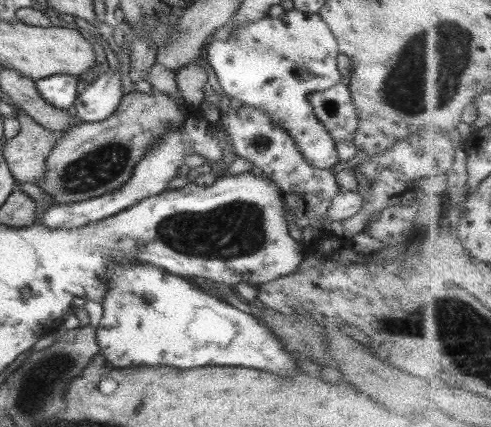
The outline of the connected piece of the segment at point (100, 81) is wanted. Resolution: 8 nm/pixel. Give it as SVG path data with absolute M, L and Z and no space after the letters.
M107 68L103 75L87 84L71 107L76 122L99 122L113 114L124 96L120 87L120 75L119 69L112 72Z

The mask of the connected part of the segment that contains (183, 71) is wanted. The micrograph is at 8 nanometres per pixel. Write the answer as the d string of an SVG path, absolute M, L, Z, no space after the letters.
M195 64L184 65L177 70L175 84L181 92L181 98L191 108L197 108L204 100L203 90L206 84L207 74Z

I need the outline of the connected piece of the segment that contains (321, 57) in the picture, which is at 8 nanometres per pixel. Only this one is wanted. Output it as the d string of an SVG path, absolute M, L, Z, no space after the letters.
M291 9L279 17L266 15L239 26L225 24L212 34L205 56L219 88L229 100L263 111L293 139L311 168L329 170L333 167L339 161L335 142L314 116L309 100L314 92L339 83L341 78L337 71L337 42L320 15Z

